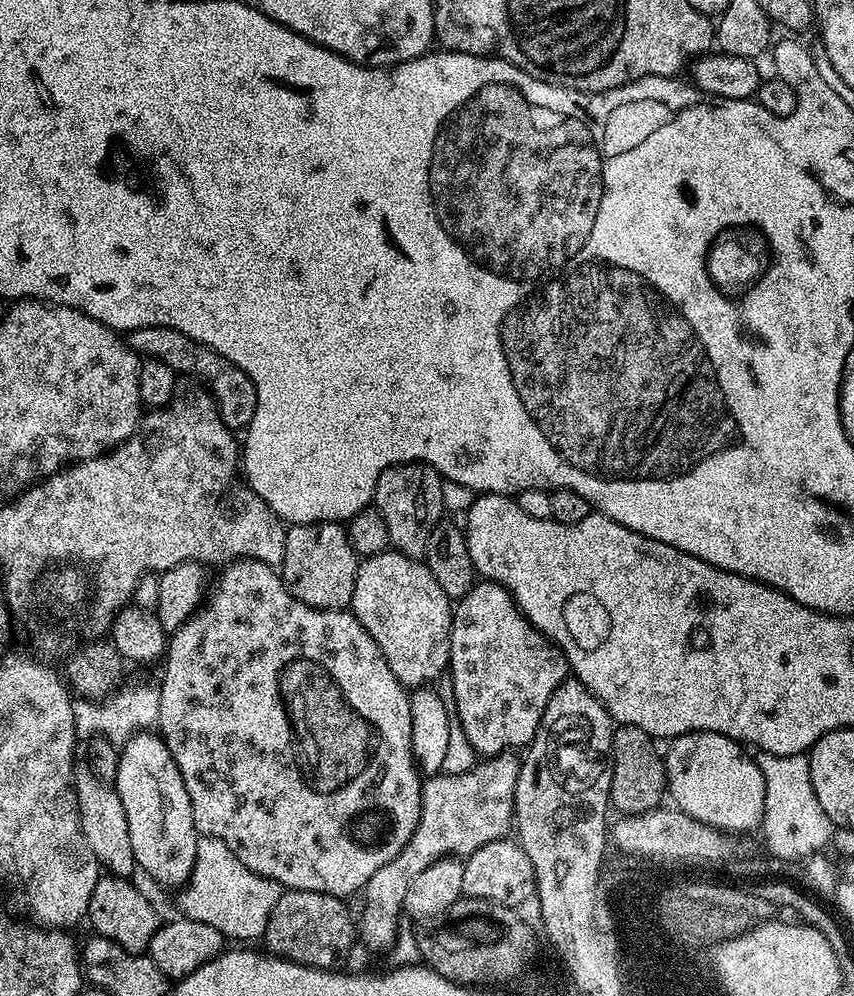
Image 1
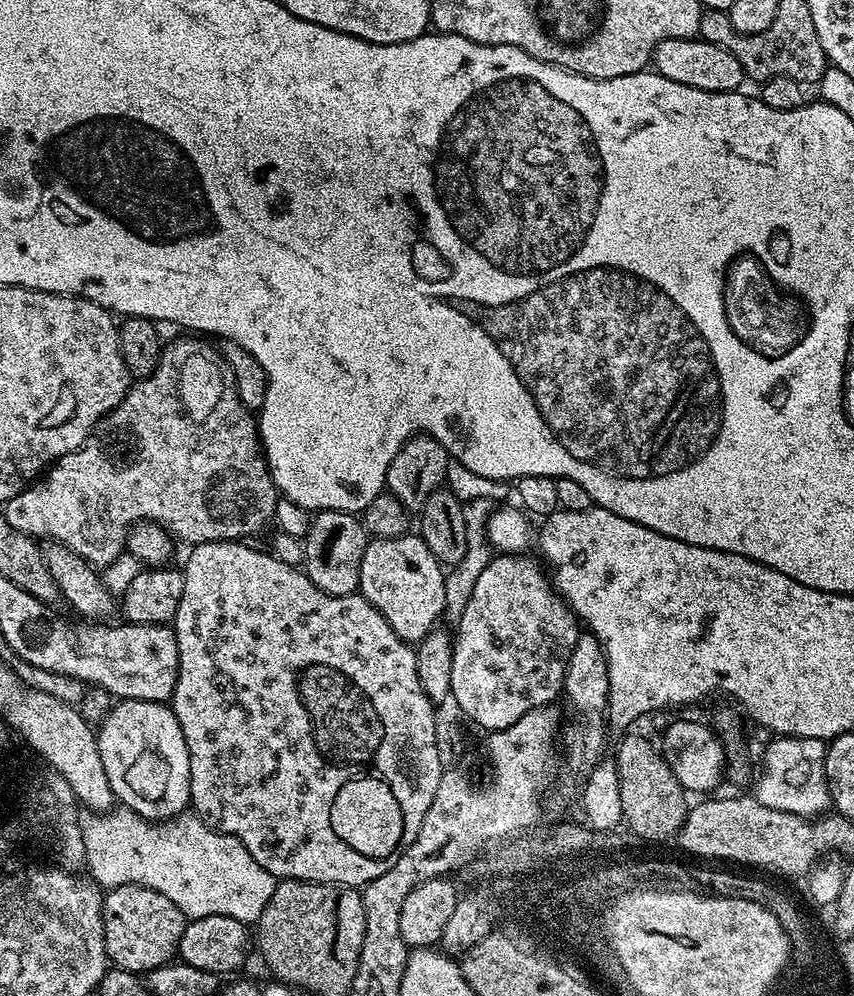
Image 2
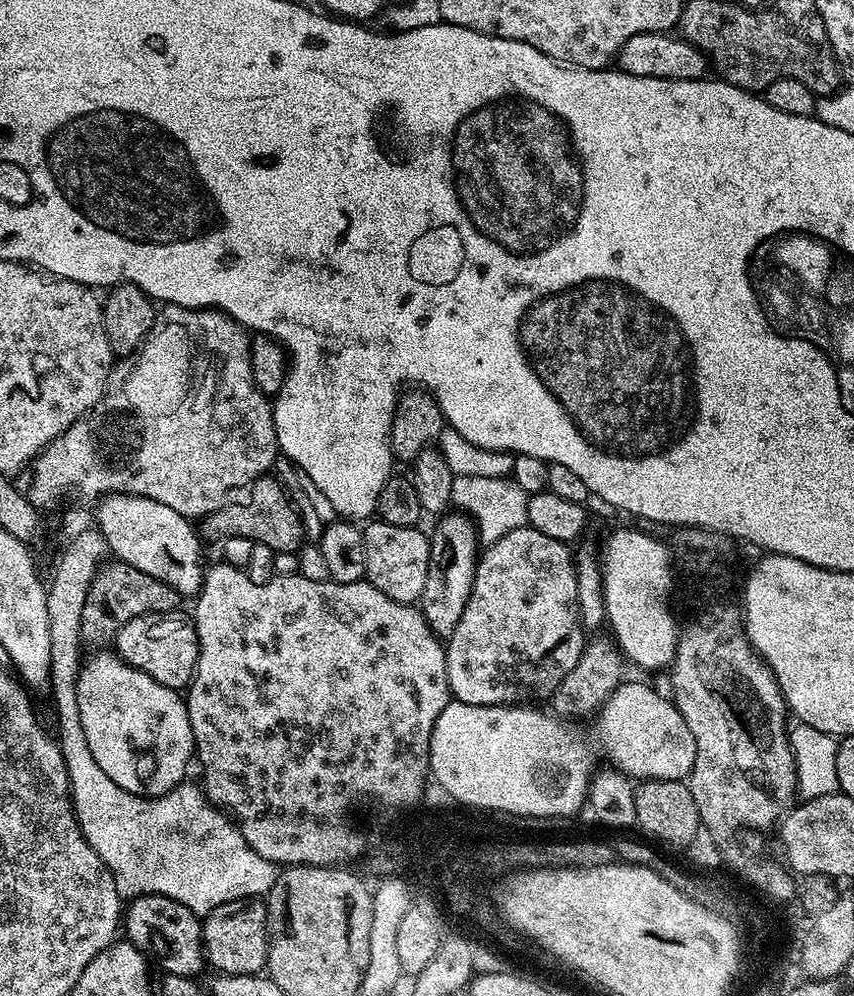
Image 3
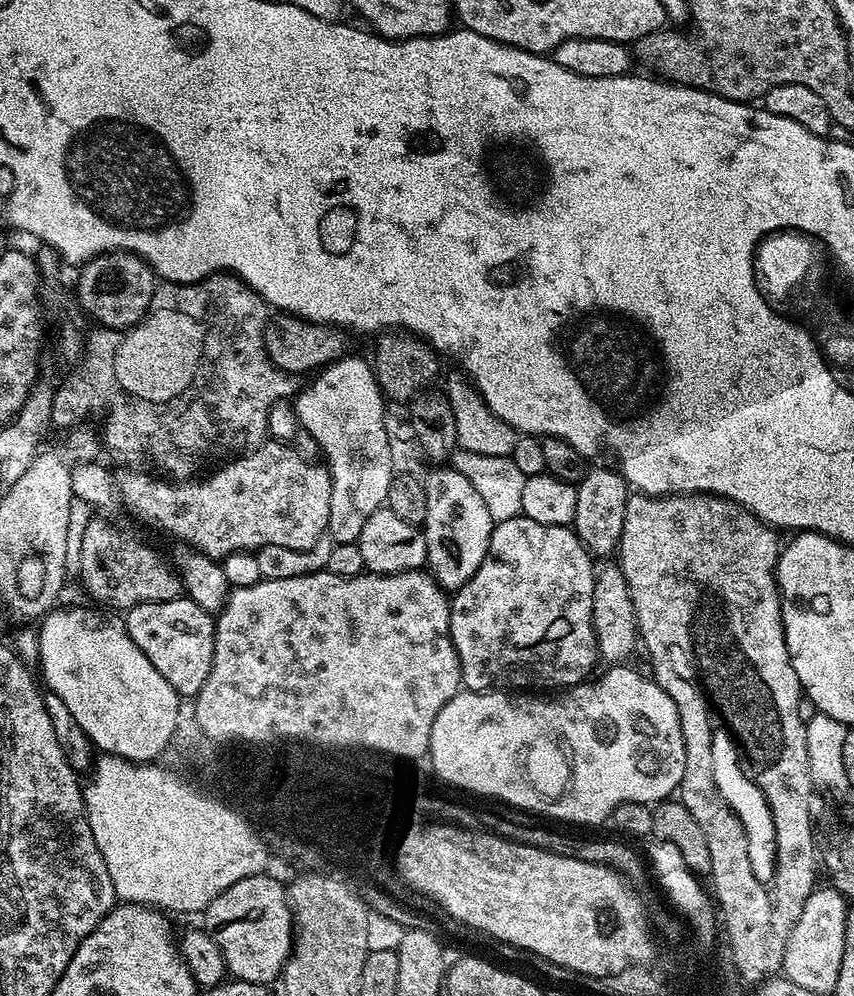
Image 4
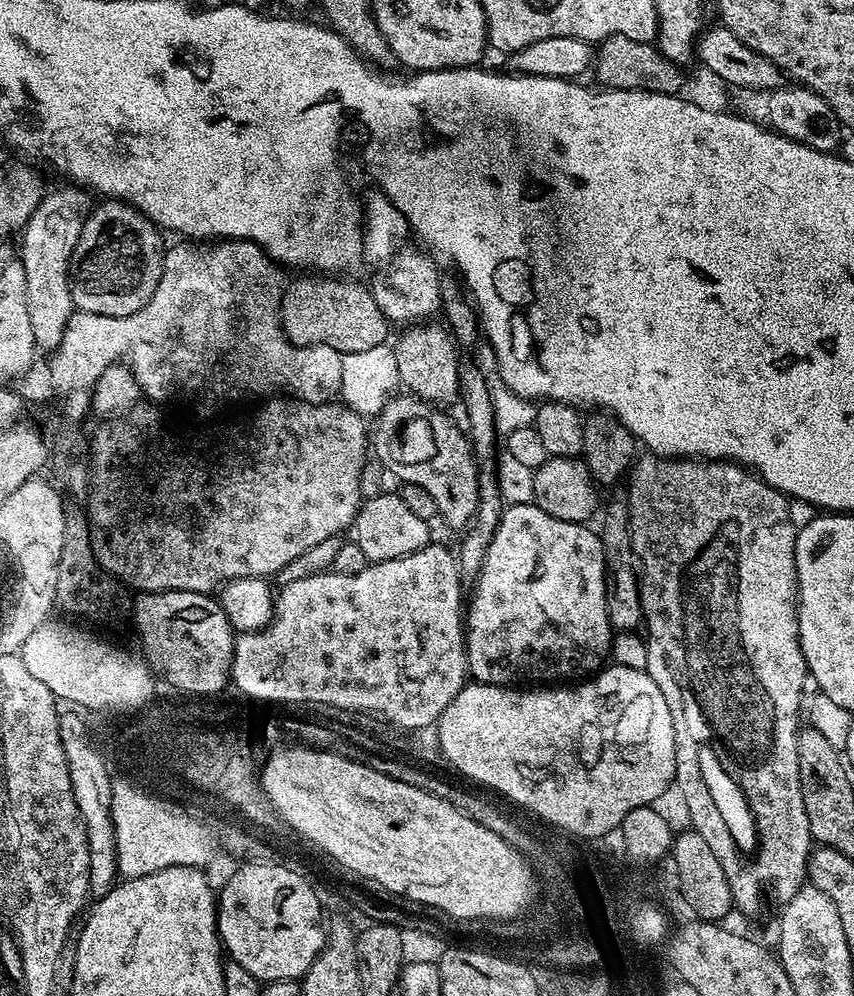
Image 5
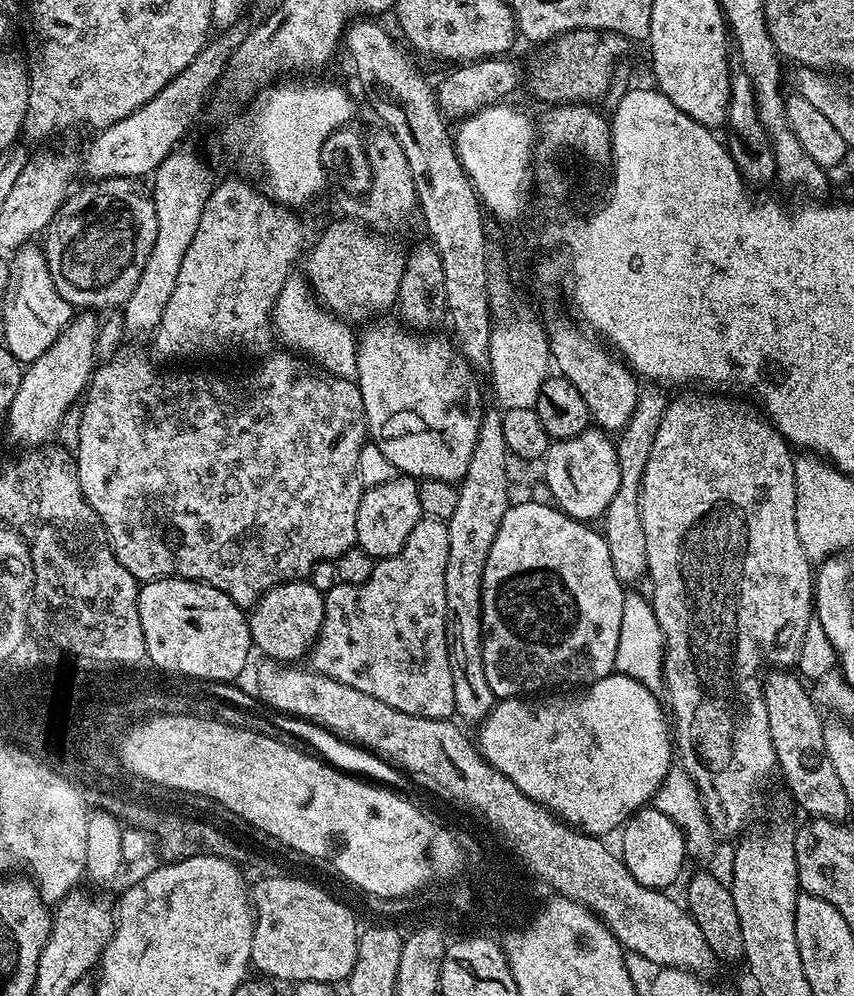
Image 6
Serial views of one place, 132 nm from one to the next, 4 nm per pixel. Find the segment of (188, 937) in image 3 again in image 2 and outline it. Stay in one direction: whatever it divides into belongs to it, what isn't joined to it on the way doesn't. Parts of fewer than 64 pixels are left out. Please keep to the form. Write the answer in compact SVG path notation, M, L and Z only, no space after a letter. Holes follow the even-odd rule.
M127 884L109 888L104 892L102 930L106 938L106 954L115 967L127 972L147 974L153 968L169 963L177 955L185 923L186 917L182 914L182 910L178 910L178 906L174 906L174 902L166 898L166 894L158 894L158 890Z

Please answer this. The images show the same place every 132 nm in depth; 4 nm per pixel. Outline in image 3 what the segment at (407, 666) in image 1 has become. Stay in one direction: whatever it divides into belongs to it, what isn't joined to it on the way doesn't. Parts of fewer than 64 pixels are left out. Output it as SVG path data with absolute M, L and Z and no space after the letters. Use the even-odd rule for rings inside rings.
M379 518L368 523L362 528L366 542L364 575L368 583L382 590L382 594L394 598L394 602L415 605L422 594L422 586L426 586L426 574L430 566L429 537L425 533L423 536L419 527L390 526Z

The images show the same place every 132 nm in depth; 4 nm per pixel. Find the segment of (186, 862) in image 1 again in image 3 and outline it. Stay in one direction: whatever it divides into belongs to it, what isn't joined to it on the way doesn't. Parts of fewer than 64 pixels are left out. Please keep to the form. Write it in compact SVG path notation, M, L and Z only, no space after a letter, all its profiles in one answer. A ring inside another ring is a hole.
M96 650L92 657L85 659L80 666L78 682L78 714L82 730L86 734L86 746L94 754L94 762L102 766L102 771L113 782L118 782L122 790L135 796L161 796L169 792L185 779L184 771L194 760L192 727L188 717L185 697L175 688L154 682L150 674L132 668L115 651Z

